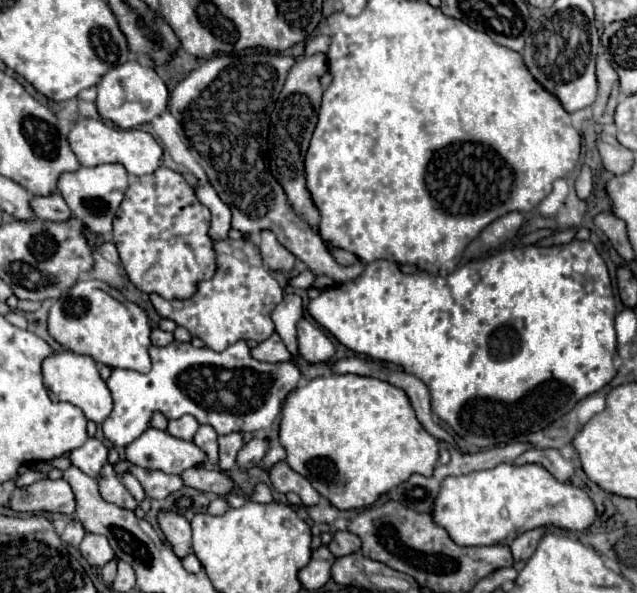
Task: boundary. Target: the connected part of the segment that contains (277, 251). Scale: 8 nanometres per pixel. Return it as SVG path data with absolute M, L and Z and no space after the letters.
M263 230L259 234L259 252L261 252L261 258L263 258L263 264L269 268L269 270L275 270L275 272L289 272L293 268L293 262L295 262L295 256L283 246L279 244L277 236L269 230Z

